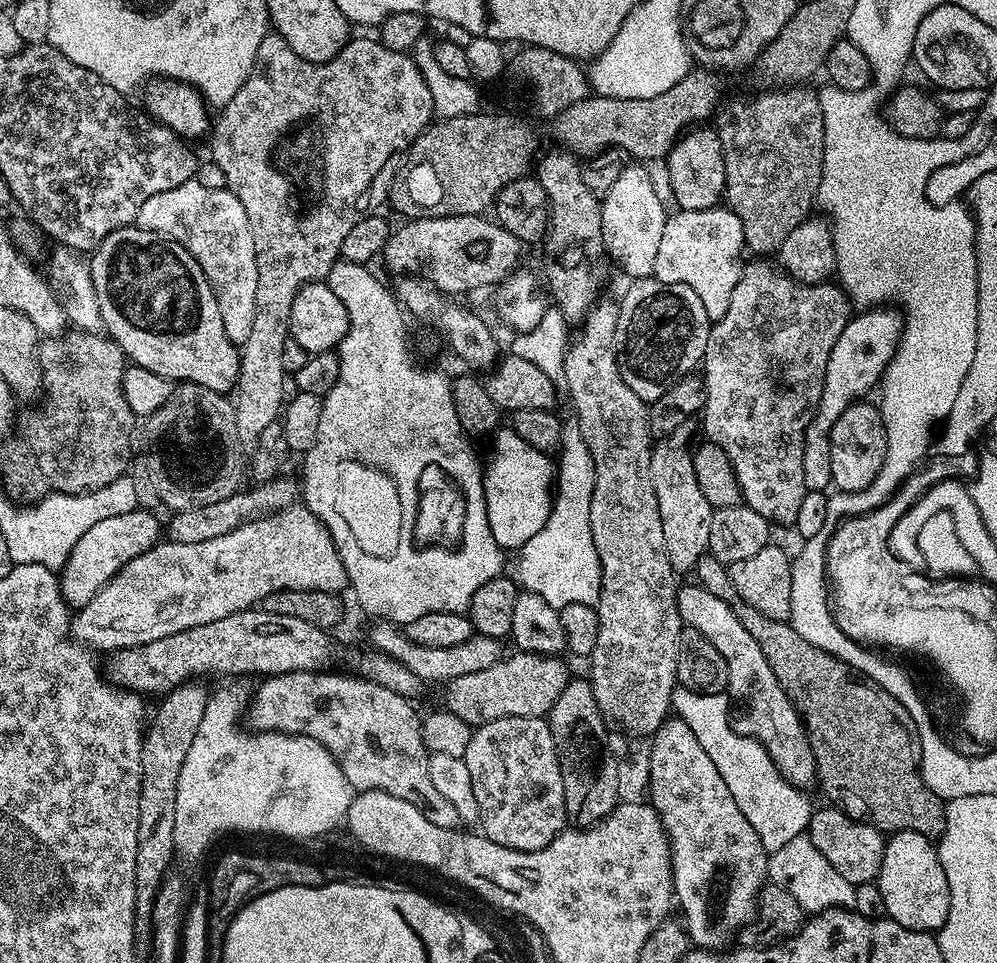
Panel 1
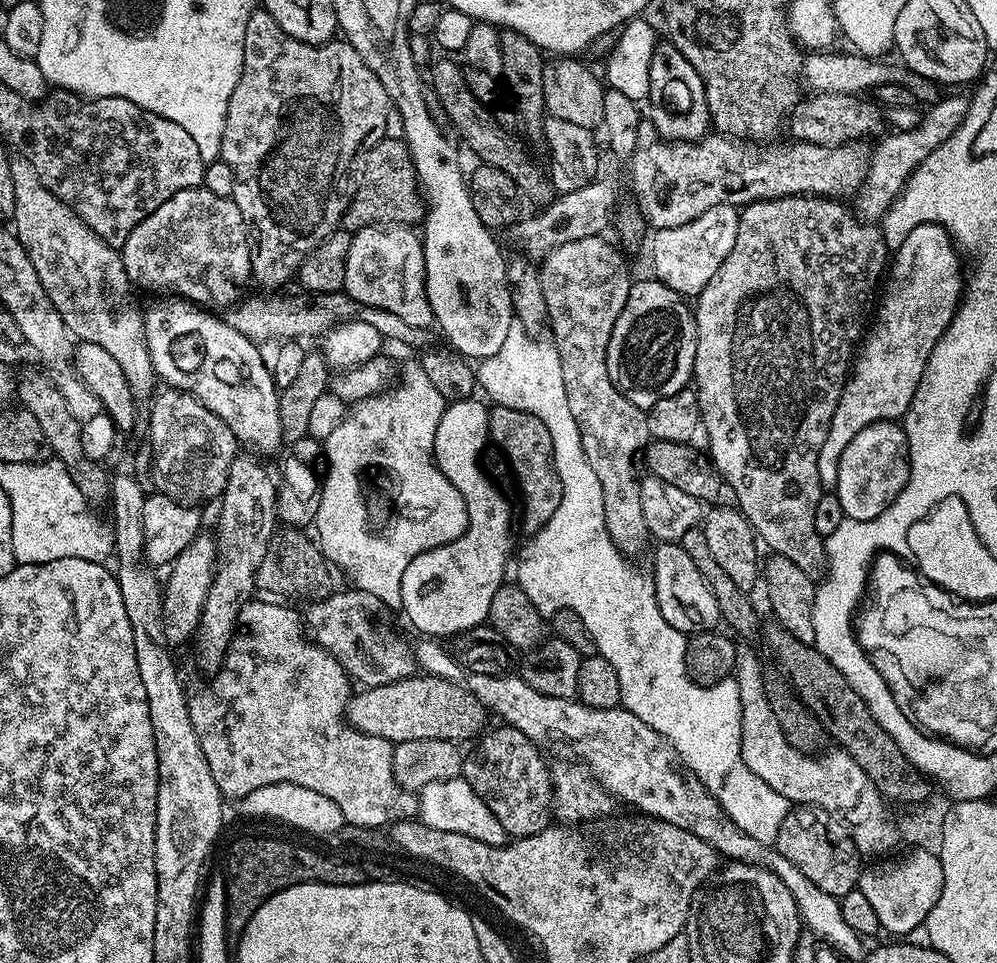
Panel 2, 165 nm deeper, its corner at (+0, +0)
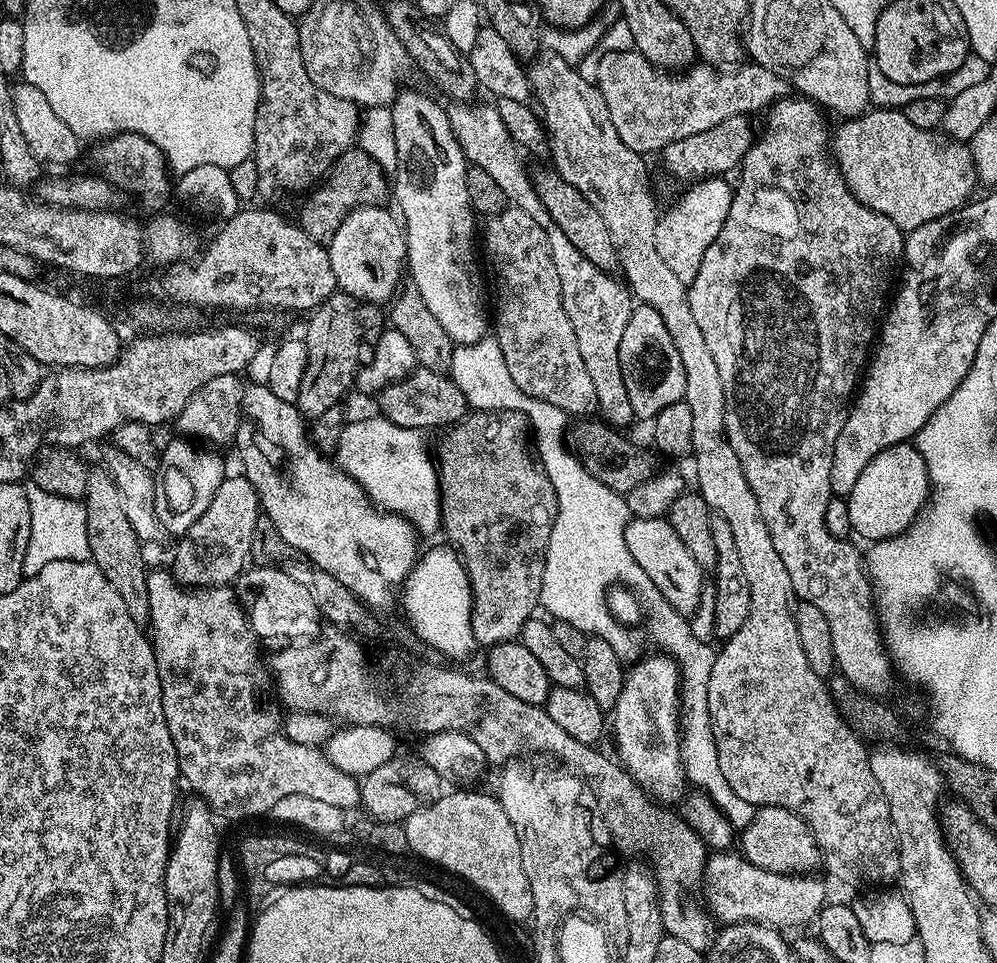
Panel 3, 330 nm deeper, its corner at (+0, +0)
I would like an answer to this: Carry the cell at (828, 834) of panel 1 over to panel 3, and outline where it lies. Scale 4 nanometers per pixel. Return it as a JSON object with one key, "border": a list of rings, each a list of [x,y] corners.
{"border":[[[769,804],[757,807],[750,826],[739,833],[738,852],[754,866],[778,874],[812,874],[822,864],[822,849],[808,823],[782,806]]]}

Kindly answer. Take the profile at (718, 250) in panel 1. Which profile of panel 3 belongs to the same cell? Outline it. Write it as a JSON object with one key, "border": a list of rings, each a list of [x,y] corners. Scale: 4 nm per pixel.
{"border":[[[705,178],[695,181],[689,187],[692,189],[665,216],[663,213],[656,221],[654,242],[658,242],[658,254],[662,254],[666,266],[670,266],[671,272],[678,277],[678,282],[682,282],[685,286],[691,284],[698,274],[698,266],[702,266],[702,254],[706,254],[706,250],[710,250],[710,242],[714,242],[714,238],[718,238],[718,230],[722,230],[722,226],[726,222],[726,214],[730,214],[730,202],[734,188],[731,183],[727,184],[726,181],[727,179],[724,178]]]}

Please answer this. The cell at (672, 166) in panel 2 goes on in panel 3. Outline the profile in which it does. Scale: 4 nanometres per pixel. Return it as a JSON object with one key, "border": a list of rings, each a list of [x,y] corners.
{"border":[[[876,106],[863,115],[845,119],[842,124],[831,137],[830,151],[846,186],[858,202],[878,214],[886,214],[901,232],[913,232],[918,226],[926,226],[926,222],[934,222],[934,218],[957,212],[973,199],[972,191],[978,188],[978,177],[972,150],[967,143],[918,130],[918,126],[907,120],[903,110],[894,108]]]}

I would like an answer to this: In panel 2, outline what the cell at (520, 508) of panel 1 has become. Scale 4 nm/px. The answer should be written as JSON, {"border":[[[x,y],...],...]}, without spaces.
{"border":[[[471,396],[465,400],[447,403],[442,418],[439,419],[438,429],[435,430],[434,450],[432,454],[436,465],[444,477],[460,495],[466,504],[467,528],[454,542],[446,546],[435,547],[434,550],[423,551],[417,558],[406,566],[402,576],[400,599],[401,611],[405,612],[409,622],[420,631],[421,635],[430,638],[451,638],[474,625],[483,624],[488,619],[491,599],[504,583],[508,558],[514,546],[512,538],[512,520],[514,524],[514,506],[507,496],[498,491],[497,486],[482,474],[480,458],[482,450],[488,446],[489,407],[483,400]]]}

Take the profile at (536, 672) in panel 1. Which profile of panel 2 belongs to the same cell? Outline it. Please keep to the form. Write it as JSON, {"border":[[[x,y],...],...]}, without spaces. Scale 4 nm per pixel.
{"border":[[[427,674],[407,676],[405,680],[373,688],[365,687],[349,696],[346,709],[351,728],[374,738],[386,738],[394,746],[402,742],[418,742],[418,738],[438,738],[462,744],[464,740],[475,739],[485,729],[486,718],[488,711],[484,704],[463,685]]]}

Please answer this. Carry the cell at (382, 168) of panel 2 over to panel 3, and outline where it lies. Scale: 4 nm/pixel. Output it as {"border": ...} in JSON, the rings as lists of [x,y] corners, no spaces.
{"border":[[[353,146],[336,159],[332,171],[324,177],[312,194],[313,196],[300,208],[298,223],[310,238],[327,242],[332,239],[338,226],[355,208],[375,208],[383,205],[384,199],[387,196],[389,199],[390,196],[390,180],[380,164],[374,162],[374,158],[360,151],[359,147]]]}

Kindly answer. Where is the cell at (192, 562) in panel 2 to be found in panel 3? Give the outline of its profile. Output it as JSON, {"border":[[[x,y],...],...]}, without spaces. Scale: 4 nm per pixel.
{"border":[[[242,474],[225,475],[202,518],[179,537],[180,545],[170,565],[172,575],[185,585],[197,588],[222,588],[239,580],[250,560],[255,522],[261,513],[260,499],[252,483]]]}

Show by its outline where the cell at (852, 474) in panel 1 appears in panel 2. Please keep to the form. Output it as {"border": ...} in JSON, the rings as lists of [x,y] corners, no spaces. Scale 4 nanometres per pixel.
{"border":[[[873,419],[866,430],[858,430],[846,446],[842,462],[838,462],[838,482],[834,495],[842,502],[849,520],[878,518],[902,494],[908,481],[908,439],[895,420]]]}

